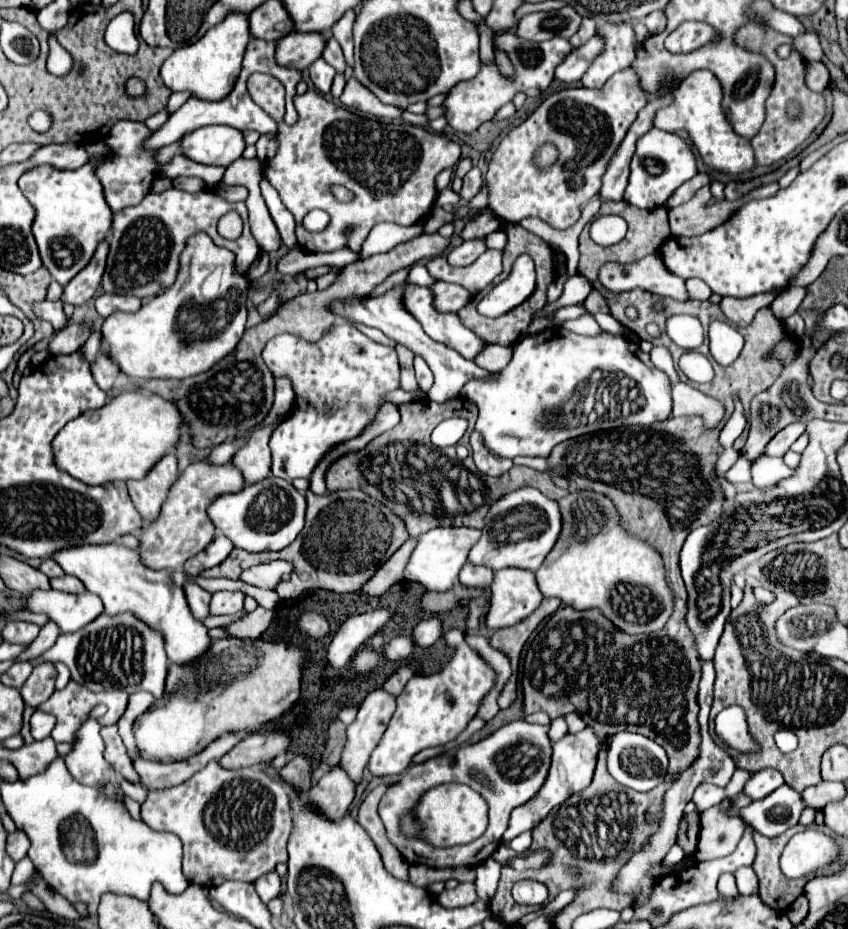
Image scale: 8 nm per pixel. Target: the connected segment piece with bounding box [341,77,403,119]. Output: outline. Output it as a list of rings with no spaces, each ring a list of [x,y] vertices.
[[[351,77],[343,89],[341,103],[347,109],[359,109],[363,113],[371,113],[377,117],[389,117],[399,119],[403,115],[403,109],[395,105],[383,105],[367,87],[363,87],[355,77]]]

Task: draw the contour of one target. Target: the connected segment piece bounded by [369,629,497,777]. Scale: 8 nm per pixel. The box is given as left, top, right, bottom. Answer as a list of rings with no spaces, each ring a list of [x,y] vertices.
[[[451,629],[444,638],[446,643],[455,647],[455,657],[441,673],[413,675],[409,679],[409,683],[397,697],[397,711],[391,723],[369,759],[369,771],[373,775],[399,775],[407,769],[413,755],[417,755],[419,751],[457,739],[467,729],[469,721],[477,717],[483,697],[493,689],[497,677],[495,669],[467,645],[464,633],[459,629]]]

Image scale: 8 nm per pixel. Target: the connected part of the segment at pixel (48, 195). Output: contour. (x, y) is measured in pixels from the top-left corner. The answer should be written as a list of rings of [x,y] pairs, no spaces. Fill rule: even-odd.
[[[41,165],[19,179],[19,189],[37,209],[33,233],[41,261],[49,269],[51,277],[65,287],[87,267],[99,241],[105,241],[113,227],[113,211],[103,197],[103,185],[93,175],[93,165],[85,165],[75,171]]]

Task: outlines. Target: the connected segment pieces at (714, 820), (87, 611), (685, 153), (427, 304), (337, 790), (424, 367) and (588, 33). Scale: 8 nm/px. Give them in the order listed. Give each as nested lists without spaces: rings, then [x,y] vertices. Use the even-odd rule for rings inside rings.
[[[725,797],[719,805],[715,805],[706,812],[700,815],[700,834],[696,854],[694,857],[697,862],[709,861],[709,859],[719,859],[719,857],[725,857],[729,855],[731,851],[735,851],[741,835],[744,833],[744,822],[740,817],[731,817],[727,815],[727,809],[733,802],[733,798]]]
[[[35,591],[27,599],[27,607],[33,613],[49,615],[61,631],[75,633],[95,621],[103,611],[103,601],[93,593],[83,595],[67,595],[59,591]]]
[[[659,129],[649,131],[645,137],[637,141],[637,149],[631,161],[631,179],[625,189],[625,201],[639,209],[657,209],[667,203],[677,187],[697,175],[697,161],[689,145],[675,135]]]
[[[411,287],[407,289],[407,309],[411,315],[423,325],[423,331],[437,343],[455,349],[465,359],[477,357],[487,341],[467,329],[457,313],[439,313],[435,309],[435,295],[427,287]]]
[[[337,765],[309,789],[309,799],[329,819],[341,819],[355,797],[355,781]]]
[[[415,356],[414,369],[419,387],[421,387],[423,391],[429,391],[429,389],[431,389],[431,385],[434,383],[434,376],[427,363],[421,356]]]
[[[585,17],[583,21],[581,21],[581,27],[579,27],[579,31],[571,37],[571,45],[573,47],[579,47],[579,45],[583,45],[583,41],[589,41],[593,35],[595,35],[595,31],[597,31],[597,25],[595,25],[595,21],[591,21],[589,17]]]

